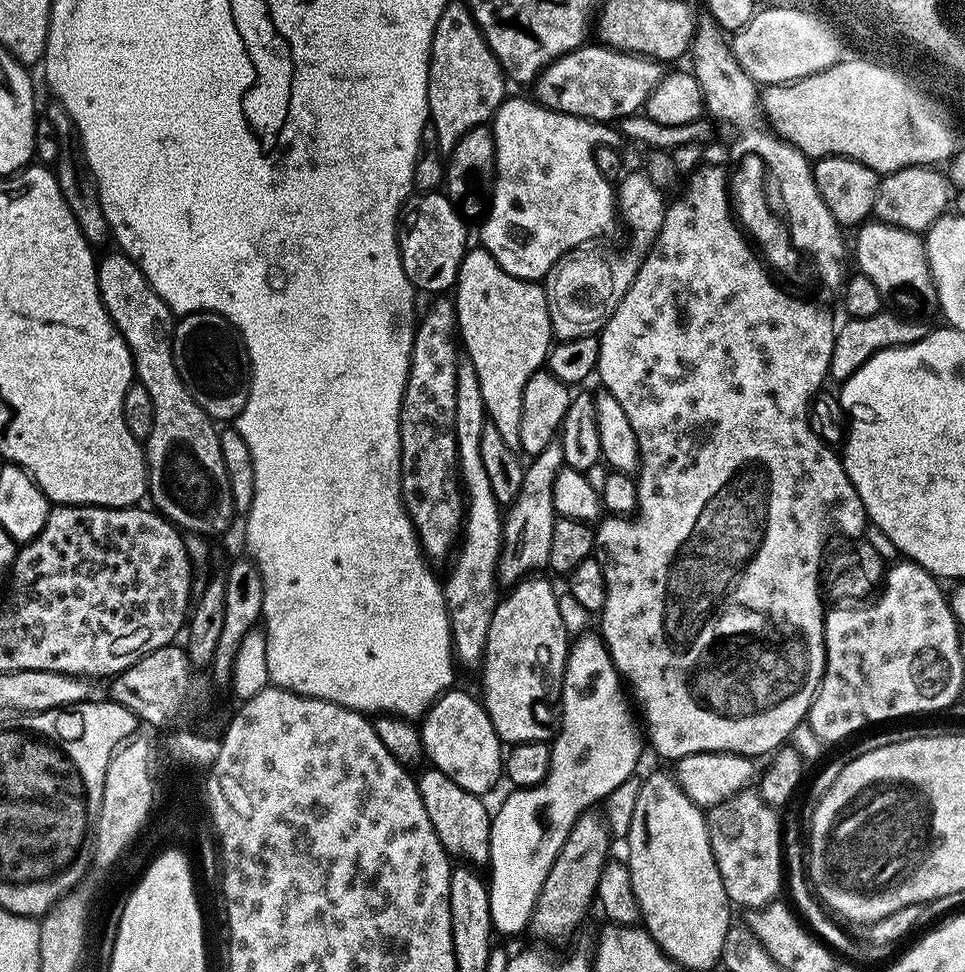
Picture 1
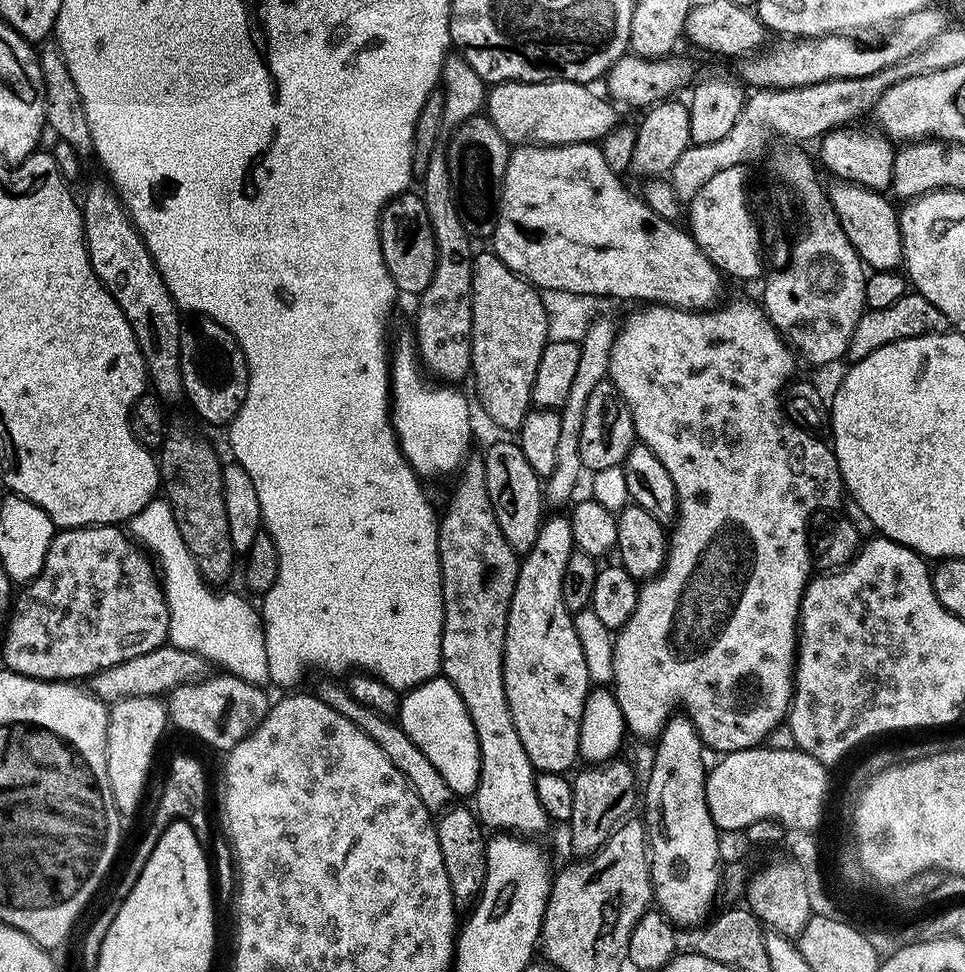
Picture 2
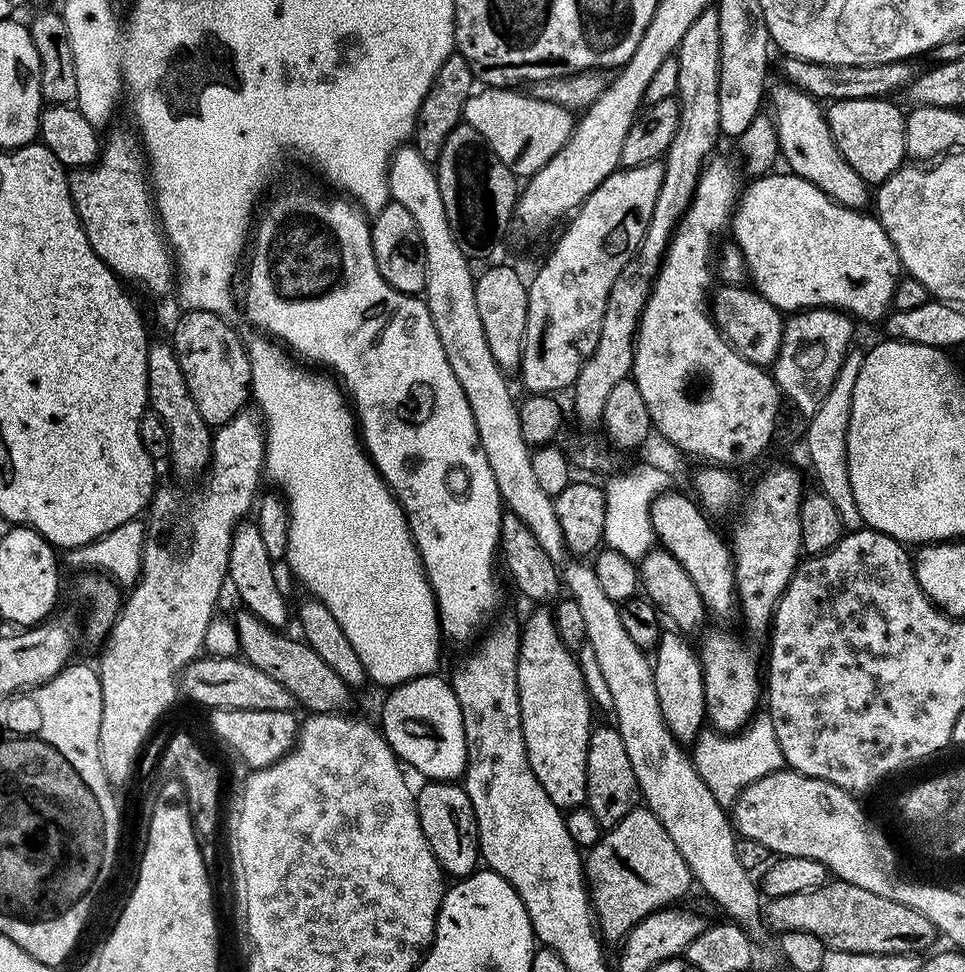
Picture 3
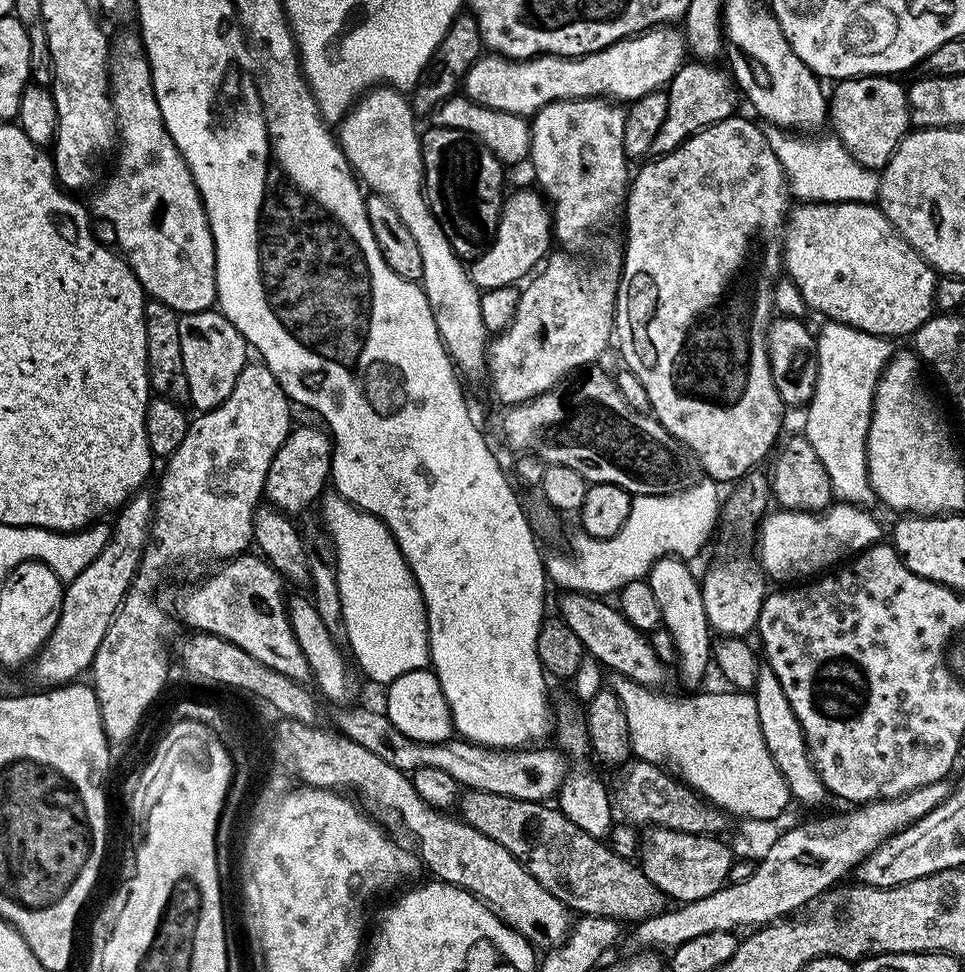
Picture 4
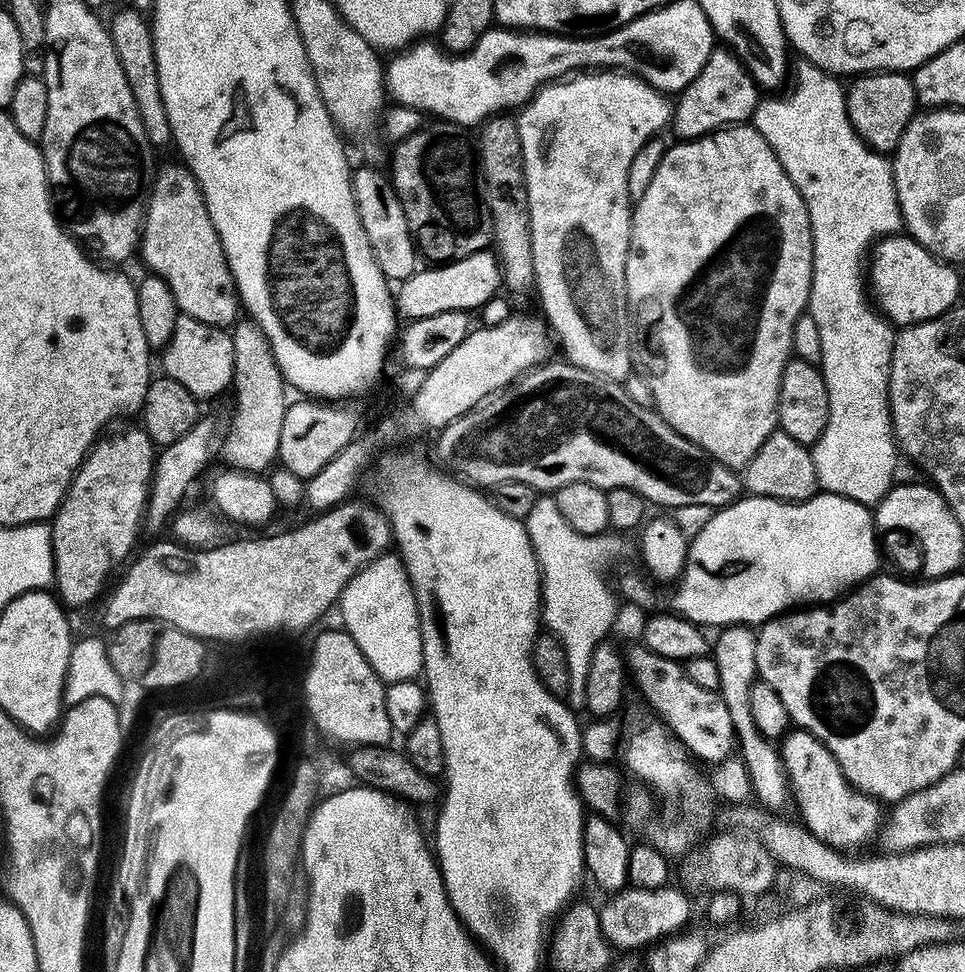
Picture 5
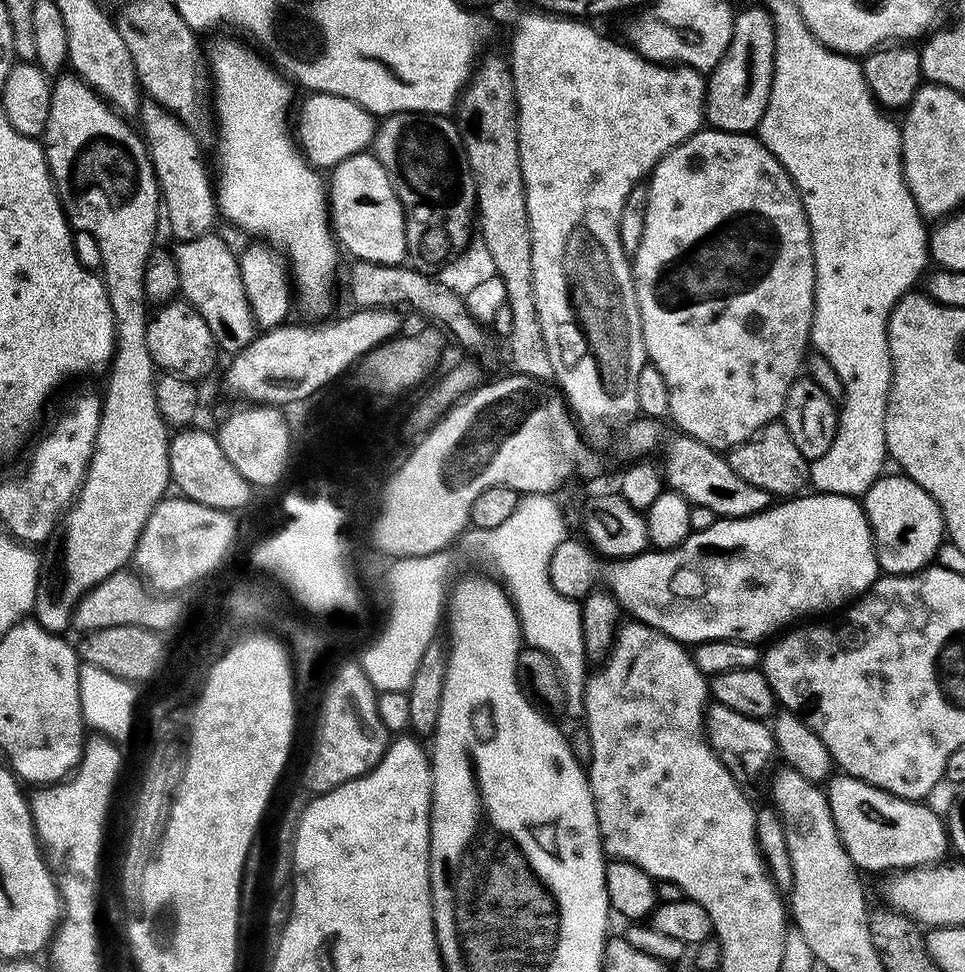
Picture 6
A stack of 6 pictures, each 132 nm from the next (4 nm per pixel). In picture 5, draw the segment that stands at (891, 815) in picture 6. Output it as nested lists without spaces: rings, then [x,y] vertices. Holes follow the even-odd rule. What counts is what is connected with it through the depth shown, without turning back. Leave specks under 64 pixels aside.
[[[793,727],[784,733],[778,751],[788,775],[790,794],[800,807],[799,819],[809,832],[837,850],[852,850],[875,841],[882,831],[881,801],[859,792],[844,777],[834,754],[814,734]]]

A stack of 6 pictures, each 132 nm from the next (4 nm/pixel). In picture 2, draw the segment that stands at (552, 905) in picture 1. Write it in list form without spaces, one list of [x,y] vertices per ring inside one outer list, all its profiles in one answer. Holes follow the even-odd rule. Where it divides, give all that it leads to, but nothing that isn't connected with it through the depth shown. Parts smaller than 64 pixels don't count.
[[[621,758],[602,760],[591,766],[584,766],[577,776],[571,777],[574,806],[566,822],[568,840],[577,857],[593,856],[606,843],[617,828],[624,823],[628,812],[638,804],[638,784],[631,766]]]

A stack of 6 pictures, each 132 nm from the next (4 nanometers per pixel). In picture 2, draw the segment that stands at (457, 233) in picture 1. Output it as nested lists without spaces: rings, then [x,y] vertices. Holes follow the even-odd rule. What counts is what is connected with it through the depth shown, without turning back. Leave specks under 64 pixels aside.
[[[415,191],[400,193],[380,211],[380,245],[384,265],[396,283],[397,293],[419,294],[426,290],[426,286],[430,286],[436,265],[436,239],[424,200]]]

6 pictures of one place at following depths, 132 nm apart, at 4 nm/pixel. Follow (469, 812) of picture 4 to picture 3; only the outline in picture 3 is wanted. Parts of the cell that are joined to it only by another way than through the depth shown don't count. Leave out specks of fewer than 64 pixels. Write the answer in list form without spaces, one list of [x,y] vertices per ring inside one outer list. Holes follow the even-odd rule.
[[[837,878],[804,892],[769,899],[766,920],[779,930],[814,934],[832,950],[875,956],[921,954],[938,938],[938,929],[926,914]]]

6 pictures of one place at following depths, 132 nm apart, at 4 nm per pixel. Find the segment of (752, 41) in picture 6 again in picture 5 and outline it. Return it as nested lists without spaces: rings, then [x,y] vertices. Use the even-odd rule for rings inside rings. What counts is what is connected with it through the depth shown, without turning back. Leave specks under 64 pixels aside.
[[[724,46],[713,48],[706,66],[679,93],[672,113],[671,131],[676,131],[681,141],[695,140],[719,129],[751,121],[758,103],[758,85],[745,68],[743,59]]]

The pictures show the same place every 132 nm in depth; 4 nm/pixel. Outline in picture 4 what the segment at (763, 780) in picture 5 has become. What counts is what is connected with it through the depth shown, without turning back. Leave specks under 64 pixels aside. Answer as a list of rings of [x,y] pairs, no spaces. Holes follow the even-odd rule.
[[[740,556],[737,560],[720,560],[705,576],[702,576],[702,606],[706,606],[708,625],[717,637],[747,637],[747,632],[755,633],[762,617],[760,611],[764,605],[766,587],[765,573],[755,559],[747,560]]]

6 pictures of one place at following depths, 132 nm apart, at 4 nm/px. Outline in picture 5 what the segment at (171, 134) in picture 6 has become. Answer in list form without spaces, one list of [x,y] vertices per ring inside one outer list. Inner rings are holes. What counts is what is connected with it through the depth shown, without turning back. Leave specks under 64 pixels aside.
[[[119,9],[112,22],[109,21],[108,29],[111,40],[119,58],[120,66],[124,70],[134,101],[138,105],[138,114],[142,114],[142,126],[146,126],[146,134],[154,146],[173,143],[170,122],[166,118],[166,106],[162,102],[161,87],[158,86],[157,64],[153,54],[151,27],[147,19],[142,18],[139,9]]]

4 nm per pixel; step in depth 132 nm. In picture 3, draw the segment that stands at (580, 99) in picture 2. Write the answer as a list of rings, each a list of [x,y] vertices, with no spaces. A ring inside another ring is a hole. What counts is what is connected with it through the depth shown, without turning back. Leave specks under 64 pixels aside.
[[[486,86],[467,99],[463,121],[474,127],[512,172],[532,175],[569,140],[575,115],[567,106],[510,86]]]

